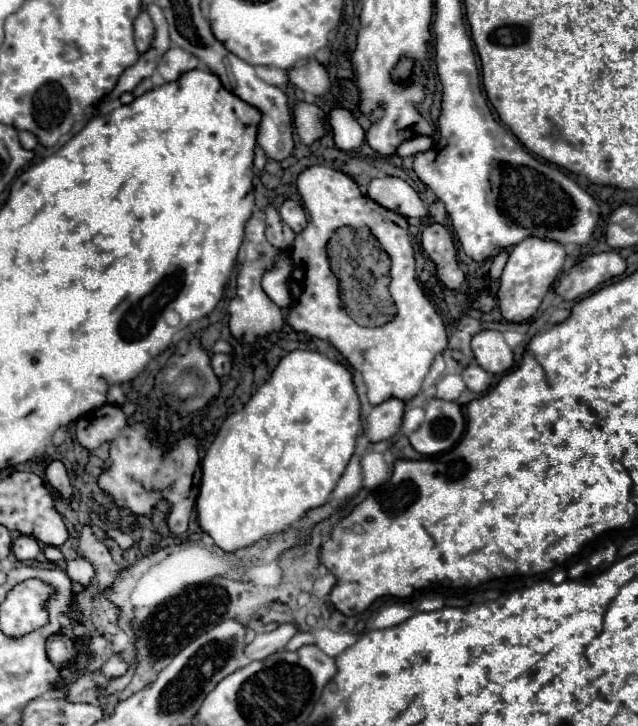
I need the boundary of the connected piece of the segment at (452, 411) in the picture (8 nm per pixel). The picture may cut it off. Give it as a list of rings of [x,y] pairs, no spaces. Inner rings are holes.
[[[432,398],[426,404],[424,422],[410,434],[410,444],[424,456],[436,456],[454,448],[464,434],[464,416],[456,402]]]

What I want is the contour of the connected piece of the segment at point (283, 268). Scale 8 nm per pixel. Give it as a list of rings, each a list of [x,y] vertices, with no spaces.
[[[284,252],[284,256],[274,258],[274,268],[266,270],[264,276],[262,276],[264,292],[280,308],[290,306],[290,292],[288,292],[288,276],[290,276],[290,272],[292,272],[292,262]]]

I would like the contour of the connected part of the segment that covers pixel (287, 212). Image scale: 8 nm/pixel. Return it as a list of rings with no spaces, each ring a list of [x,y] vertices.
[[[286,200],[280,208],[280,216],[282,220],[286,220],[286,224],[296,232],[300,234],[304,228],[306,228],[306,212],[302,208],[300,202],[292,202],[292,200]]]

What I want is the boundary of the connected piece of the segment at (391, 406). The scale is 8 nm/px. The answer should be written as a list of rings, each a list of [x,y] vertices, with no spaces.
[[[390,398],[390,400],[374,406],[372,412],[368,414],[368,428],[366,428],[368,438],[372,442],[380,442],[380,440],[394,436],[400,428],[404,406],[406,404],[396,398]]]

